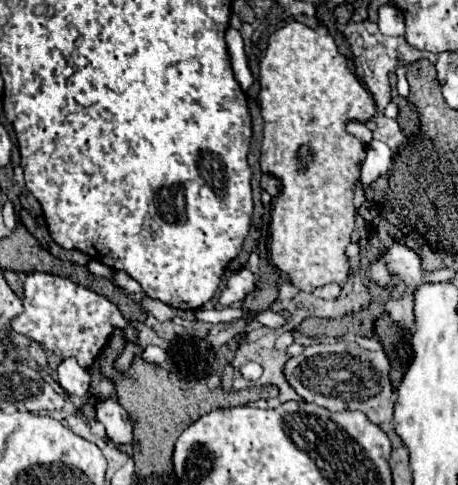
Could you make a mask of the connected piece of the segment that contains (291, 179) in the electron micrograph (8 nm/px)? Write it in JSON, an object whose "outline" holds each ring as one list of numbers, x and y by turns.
{"outline":[[290,22,276,30,268,40,266,56,260,62,260,110,264,118,264,140,260,168,282,182,278,200,274,202,270,222,270,258,272,264,290,276,290,282,304,292,336,282,344,286,350,266,344,256,354,230,356,210,352,206,352,184,358,180,358,160,366,158,366,148,344,128,348,120,366,122,376,114,370,92,360,84,348,68,348,60,340,54,329,32,320,35,316,29,300,22]]}

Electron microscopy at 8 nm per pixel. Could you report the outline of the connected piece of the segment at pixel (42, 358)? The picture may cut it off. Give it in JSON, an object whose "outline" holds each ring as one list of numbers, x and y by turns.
{"outline":[[32,340,32,342,30,342,28,352,30,352,30,356,38,362,38,366,42,366,42,368,44,368,44,366,48,364,48,362,46,362,46,350,44,350,38,342,34,342,34,340]]}

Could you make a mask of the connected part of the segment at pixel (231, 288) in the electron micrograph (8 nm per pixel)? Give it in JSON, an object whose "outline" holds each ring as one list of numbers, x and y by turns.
{"outline":[[242,268,242,270,238,270,236,274,230,276,230,280,226,284,226,290,222,290,218,302,222,306,242,302,246,298,246,294,252,292,252,290,254,290,254,274,248,268]]}

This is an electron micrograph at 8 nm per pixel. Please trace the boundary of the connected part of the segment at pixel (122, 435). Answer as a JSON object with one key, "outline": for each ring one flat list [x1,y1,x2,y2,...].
{"outline":[[112,398,96,404,96,418,104,424,108,438,114,444,132,444,134,430,128,412]]}

